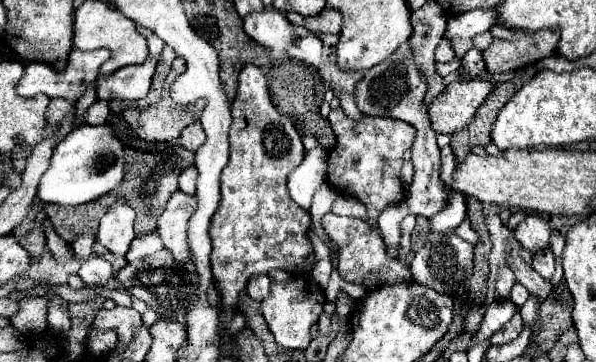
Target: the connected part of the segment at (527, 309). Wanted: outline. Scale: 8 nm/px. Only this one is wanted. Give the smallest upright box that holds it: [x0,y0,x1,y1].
[520,297,538,331]

